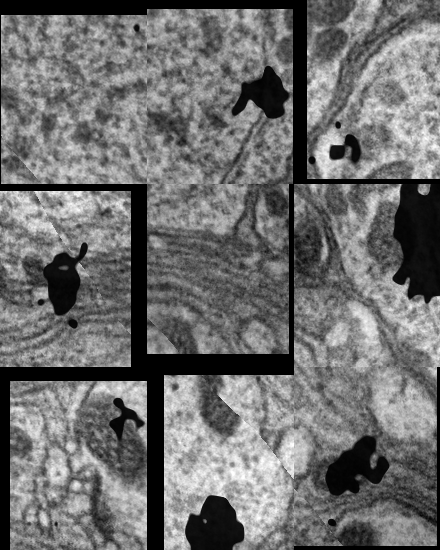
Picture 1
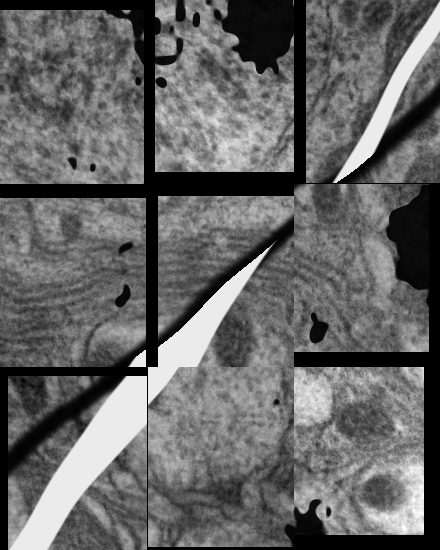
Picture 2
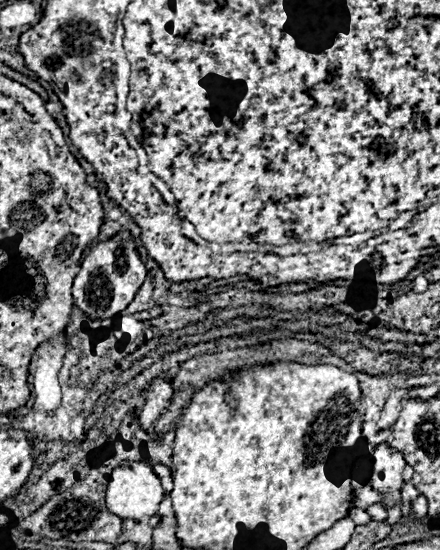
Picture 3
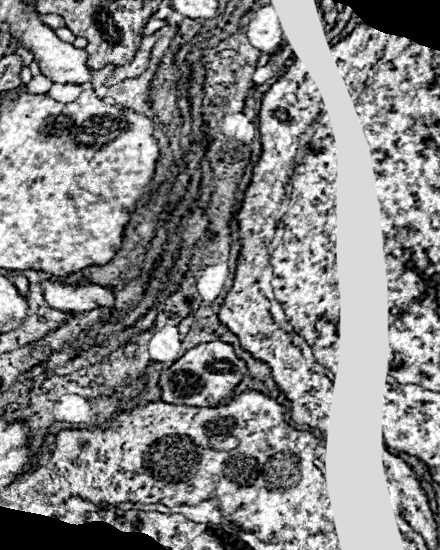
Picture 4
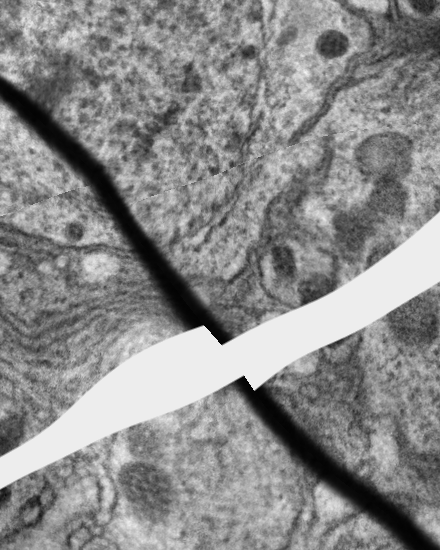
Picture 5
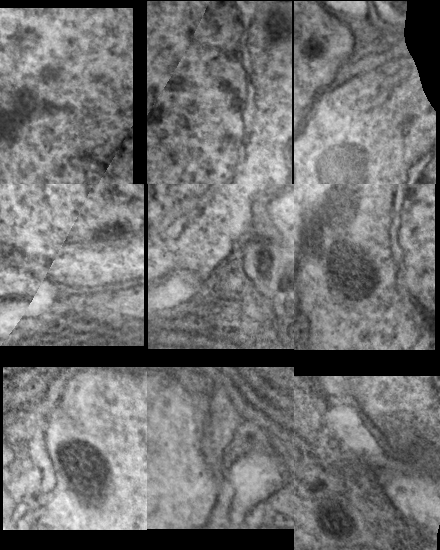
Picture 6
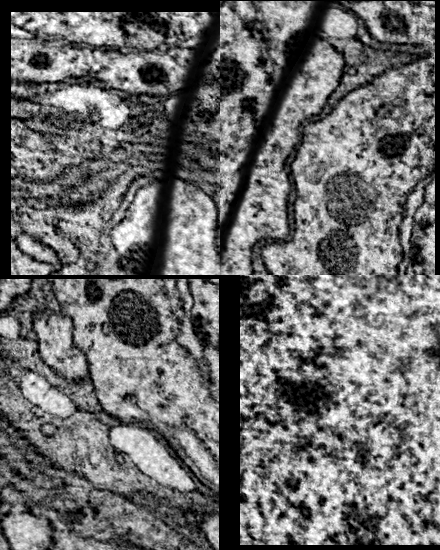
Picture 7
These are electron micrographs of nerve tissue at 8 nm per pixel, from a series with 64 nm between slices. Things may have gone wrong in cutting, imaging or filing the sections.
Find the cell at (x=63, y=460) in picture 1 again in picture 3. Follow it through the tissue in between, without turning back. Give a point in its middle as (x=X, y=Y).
(x=387, y=464)

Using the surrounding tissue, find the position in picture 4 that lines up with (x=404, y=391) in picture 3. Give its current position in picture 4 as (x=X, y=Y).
(x=153, y=67)

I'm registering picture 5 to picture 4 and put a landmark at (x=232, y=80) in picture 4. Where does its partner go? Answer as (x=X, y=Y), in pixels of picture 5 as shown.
(x=49, y=275)

